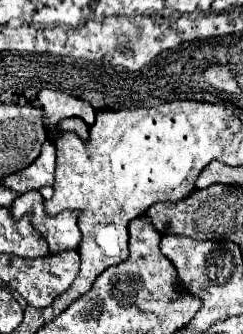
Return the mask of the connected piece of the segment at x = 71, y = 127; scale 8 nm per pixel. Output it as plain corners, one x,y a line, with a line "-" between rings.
69,117
69,119
63,119
59,121
57,129
51,133
51,143
57,143
61,139
63,133
75,133
79,139
87,141
89,139
89,125
85,125
79,117

